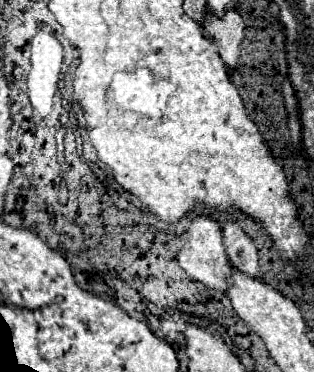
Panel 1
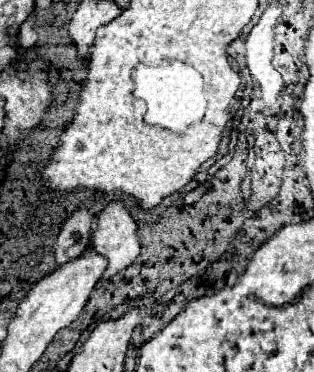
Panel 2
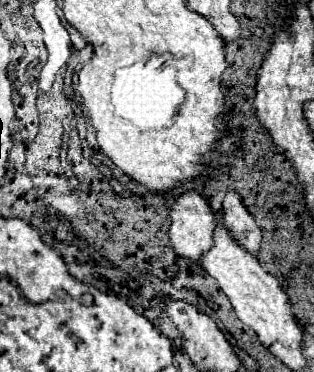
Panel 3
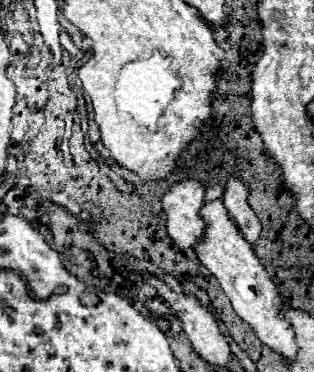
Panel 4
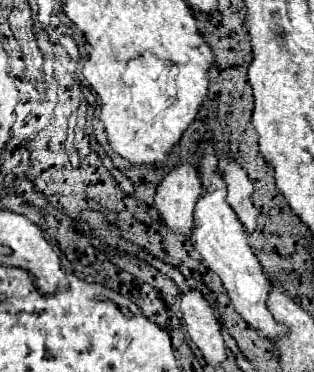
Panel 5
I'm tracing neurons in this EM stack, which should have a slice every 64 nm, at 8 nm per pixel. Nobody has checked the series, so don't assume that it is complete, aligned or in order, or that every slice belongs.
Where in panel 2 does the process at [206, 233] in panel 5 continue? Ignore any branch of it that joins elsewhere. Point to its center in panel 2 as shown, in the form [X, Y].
[56, 301]

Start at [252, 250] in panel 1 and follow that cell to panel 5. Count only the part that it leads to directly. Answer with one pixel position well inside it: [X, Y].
[238, 182]

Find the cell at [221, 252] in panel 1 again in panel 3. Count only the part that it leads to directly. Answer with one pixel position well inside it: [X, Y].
[192, 223]

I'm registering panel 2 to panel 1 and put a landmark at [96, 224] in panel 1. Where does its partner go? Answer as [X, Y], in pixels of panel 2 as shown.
[217, 224]

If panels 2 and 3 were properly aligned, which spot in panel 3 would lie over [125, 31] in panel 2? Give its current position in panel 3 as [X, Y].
[188, 31]

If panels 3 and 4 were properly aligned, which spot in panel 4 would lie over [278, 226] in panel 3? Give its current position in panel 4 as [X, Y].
[278, 226]

